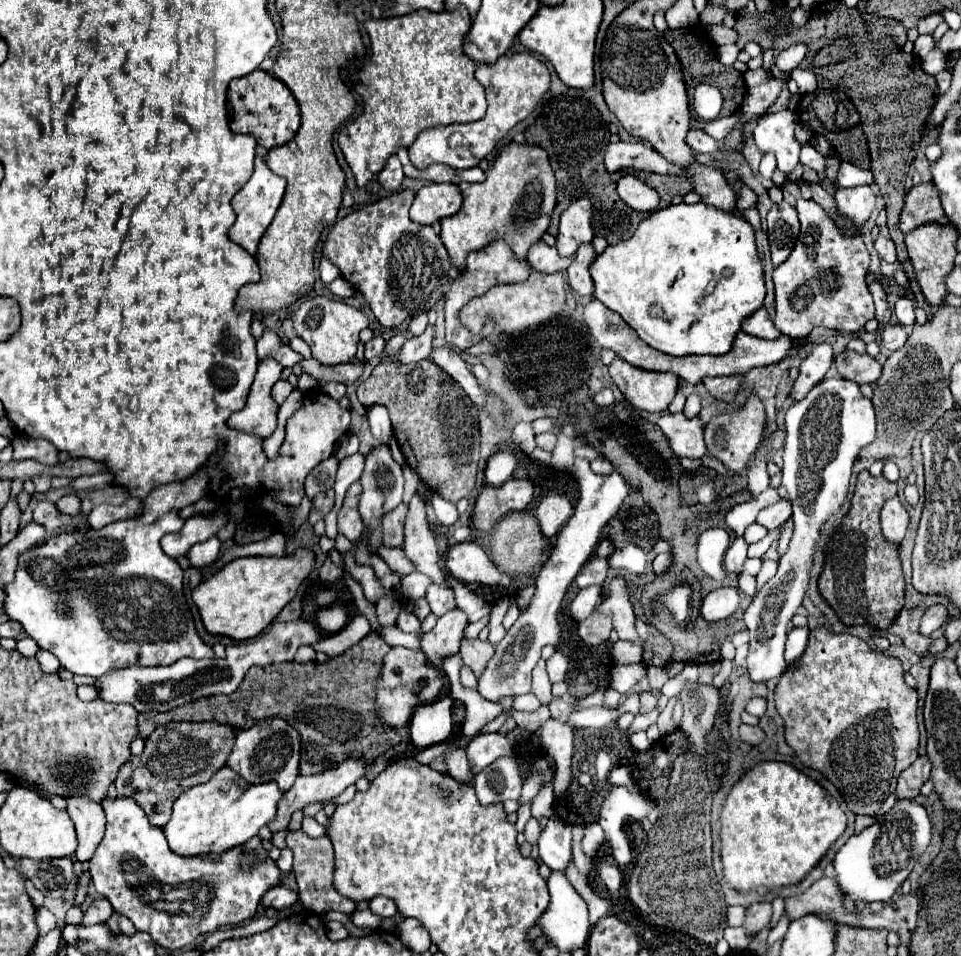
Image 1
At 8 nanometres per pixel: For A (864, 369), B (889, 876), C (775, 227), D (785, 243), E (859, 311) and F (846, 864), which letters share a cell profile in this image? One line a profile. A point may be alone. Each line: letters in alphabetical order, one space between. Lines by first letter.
A
B F
C D
E

